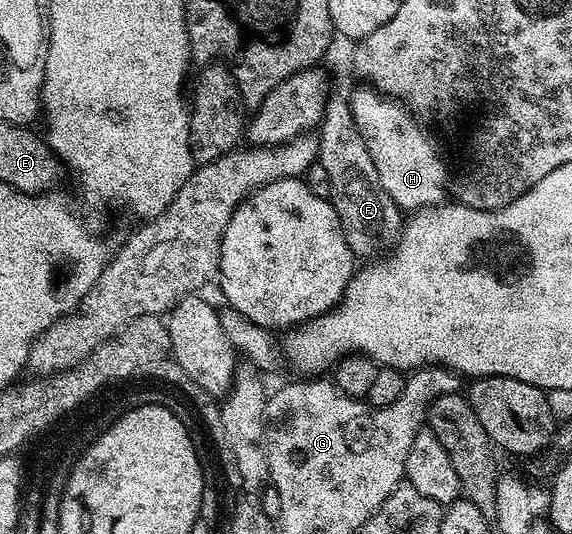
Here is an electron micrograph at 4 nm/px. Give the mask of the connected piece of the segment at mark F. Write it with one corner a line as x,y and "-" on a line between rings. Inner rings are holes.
329,95
328,105
324,107
324,116
318,125
318,139
318,162
330,178
328,196
338,214
353,257
371,257
391,249
400,239
402,209
396,205
394,198
390,198
390,194
386,194
386,190
382,190
382,182
378,182
374,158
370,158
370,150
366,150
366,142
356,128
352,105
347,95

